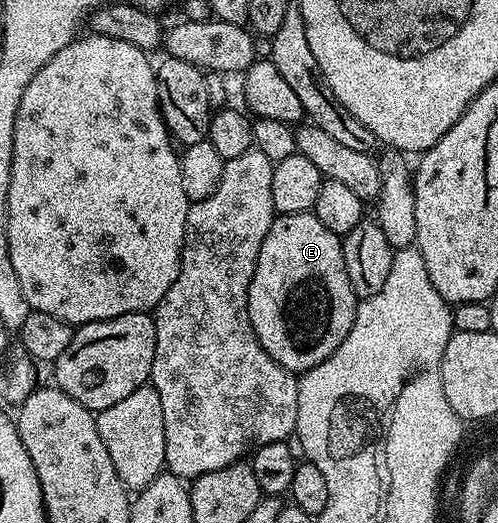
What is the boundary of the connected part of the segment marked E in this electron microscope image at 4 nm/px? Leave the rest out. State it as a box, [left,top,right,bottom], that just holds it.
[247,211,357,374]

